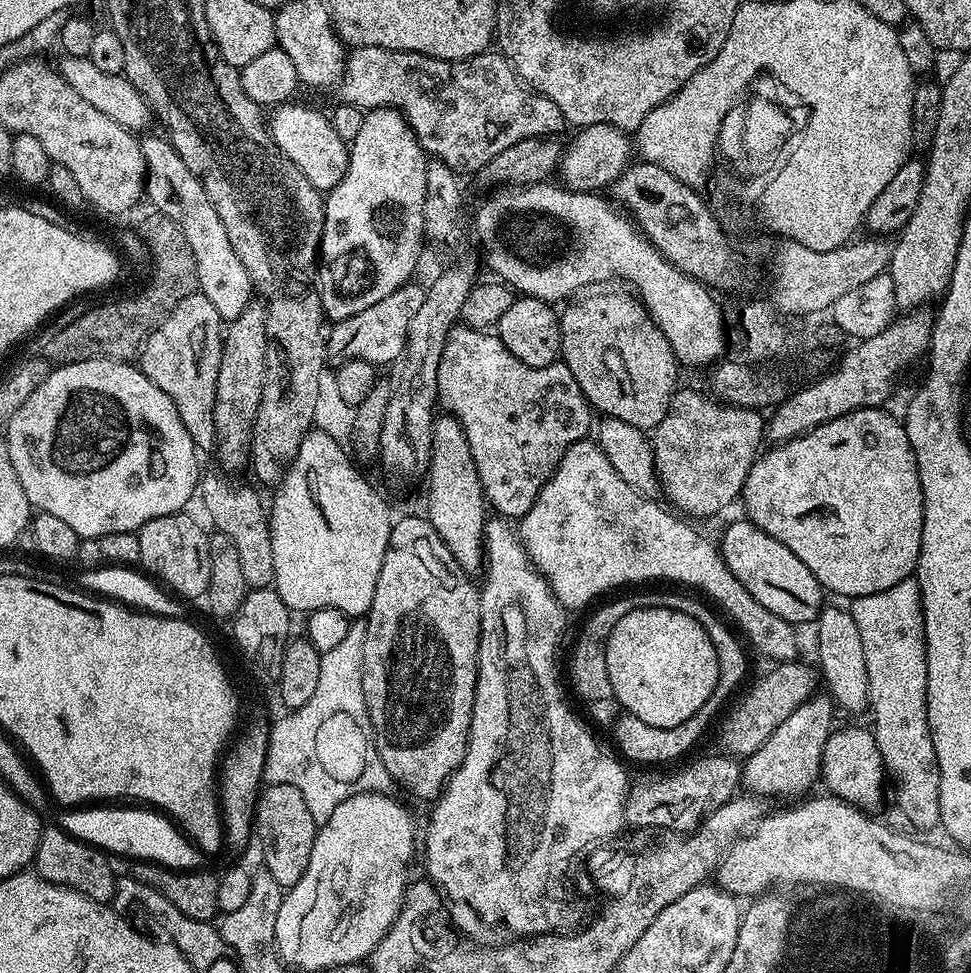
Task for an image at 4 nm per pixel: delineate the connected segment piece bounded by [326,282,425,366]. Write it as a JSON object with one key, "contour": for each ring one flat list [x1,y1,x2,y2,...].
{"contour":[[409,282,399,288,394,294,382,298,382,302,374,302,367,310,361,310,345,320,337,320,327,329,326,349,327,355,335,363,341,365,352,359,362,359,366,362,382,366,391,360,399,361,403,357,405,344,407,343,407,332,410,330,410,322,414,314,421,309,425,289]]}

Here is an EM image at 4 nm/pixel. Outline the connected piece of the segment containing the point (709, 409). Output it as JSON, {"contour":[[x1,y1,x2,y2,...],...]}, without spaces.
{"contour":[[681,387,674,393,666,418,650,436,659,487,689,517,712,516,737,503,757,458,756,447,766,440,766,420,757,409,722,404,701,392]]}

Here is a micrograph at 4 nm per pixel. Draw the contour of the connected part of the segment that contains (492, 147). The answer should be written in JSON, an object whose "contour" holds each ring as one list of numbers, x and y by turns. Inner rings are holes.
{"contour":[[366,46,365,48,352,48,347,53,344,62,344,74,338,81,338,89,340,88,339,99,346,104,353,104,365,110,370,108,382,108,391,106,400,109,400,113,406,118,406,122,414,130,414,134,418,138,418,142,423,146,425,153,429,157,446,162,446,166,450,166,450,170,454,170,458,174,464,172,479,173,482,166,486,166,490,162,490,158,494,158,498,154,502,154,502,150,506,150,506,146,514,146,514,142,522,142,526,138,552,138,566,128,566,121,562,110,558,110,558,106,554,106,554,102,550,102,550,98,546,98,541,92,534,92,512,69,512,63,499,51,489,50,483,52,481,56,472,56,469,60,439,60,433,56,423,56,420,52,399,52,398,50,386,50,378,46]]}

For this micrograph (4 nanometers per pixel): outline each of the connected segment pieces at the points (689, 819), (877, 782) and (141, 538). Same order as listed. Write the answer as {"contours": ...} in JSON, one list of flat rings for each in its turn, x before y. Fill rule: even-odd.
{"contours":[[[727,754,704,756,661,780,640,784,629,791,624,802,624,823,636,828,684,828,695,830,718,806,737,795,742,784,742,764]],[[867,727,835,729,823,747,820,778,831,795,836,795,861,811,874,812,882,802,886,779,886,769,874,734]],[[187,511,154,518,138,529,136,537,142,550,139,567,148,576,167,586,177,597,203,597,210,586,209,533]]]}

